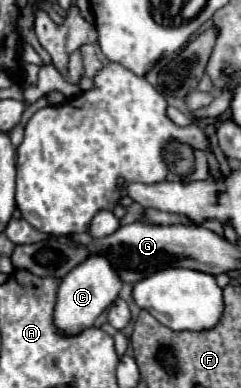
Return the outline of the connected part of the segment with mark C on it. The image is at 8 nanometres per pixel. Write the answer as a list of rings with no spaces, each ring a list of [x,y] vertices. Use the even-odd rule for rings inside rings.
[[[86,258],[82,266],[76,266],[60,282],[56,310],[54,310],[56,328],[66,334],[78,334],[90,328],[94,320],[100,316],[100,312],[118,298],[120,288],[122,288],[122,280],[118,278],[118,274],[114,274],[114,266],[110,266],[106,258]]]

